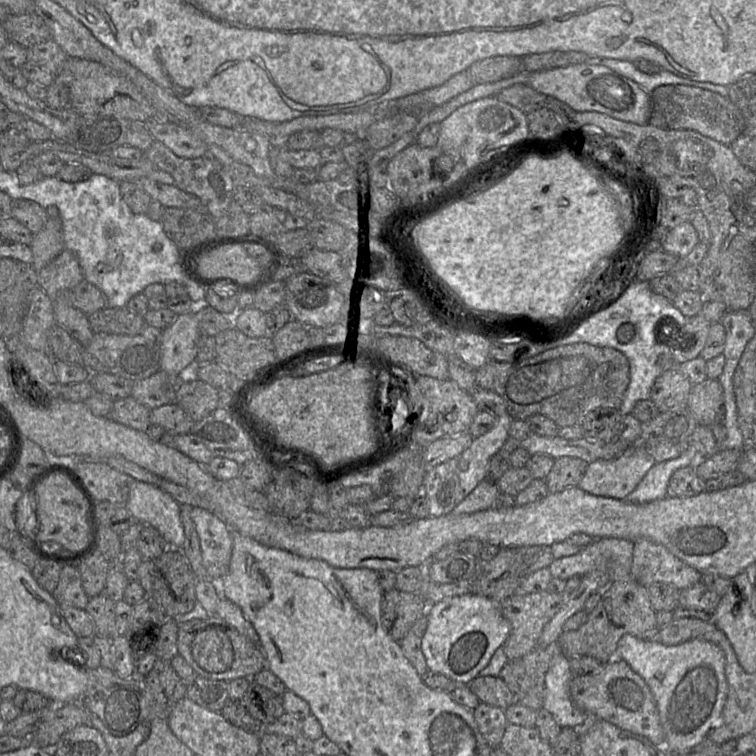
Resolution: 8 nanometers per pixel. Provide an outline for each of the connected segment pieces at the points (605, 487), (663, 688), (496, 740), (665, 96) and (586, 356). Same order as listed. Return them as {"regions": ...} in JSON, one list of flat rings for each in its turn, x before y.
{"regions":[[[643,444,632,445,615,458,588,463,577,487,592,495,625,500,655,463]],[[624,634,618,641,615,658,626,661,648,685,665,733,664,747,671,754,677,755,701,743,709,730,720,721,728,694,728,683,725,676,725,654,718,645,695,638,667,646,659,641,642,640,631,634]],[[480,702,473,710,474,719,479,731,487,743,496,748,499,746,508,724,502,708]],[[663,85,650,93,651,116,648,124,661,129,691,130,730,145,744,130,745,120,739,108,715,92,686,85]],[[588,343,568,344,533,356,525,356,516,362,489,360,476,369,476,386,500,395,512,420,526,420,532,415,541,414,553,420,559,428,581,424,583,418,597,408,620,408,631,380,631,367,628,358,611,347,595,346]]]}

